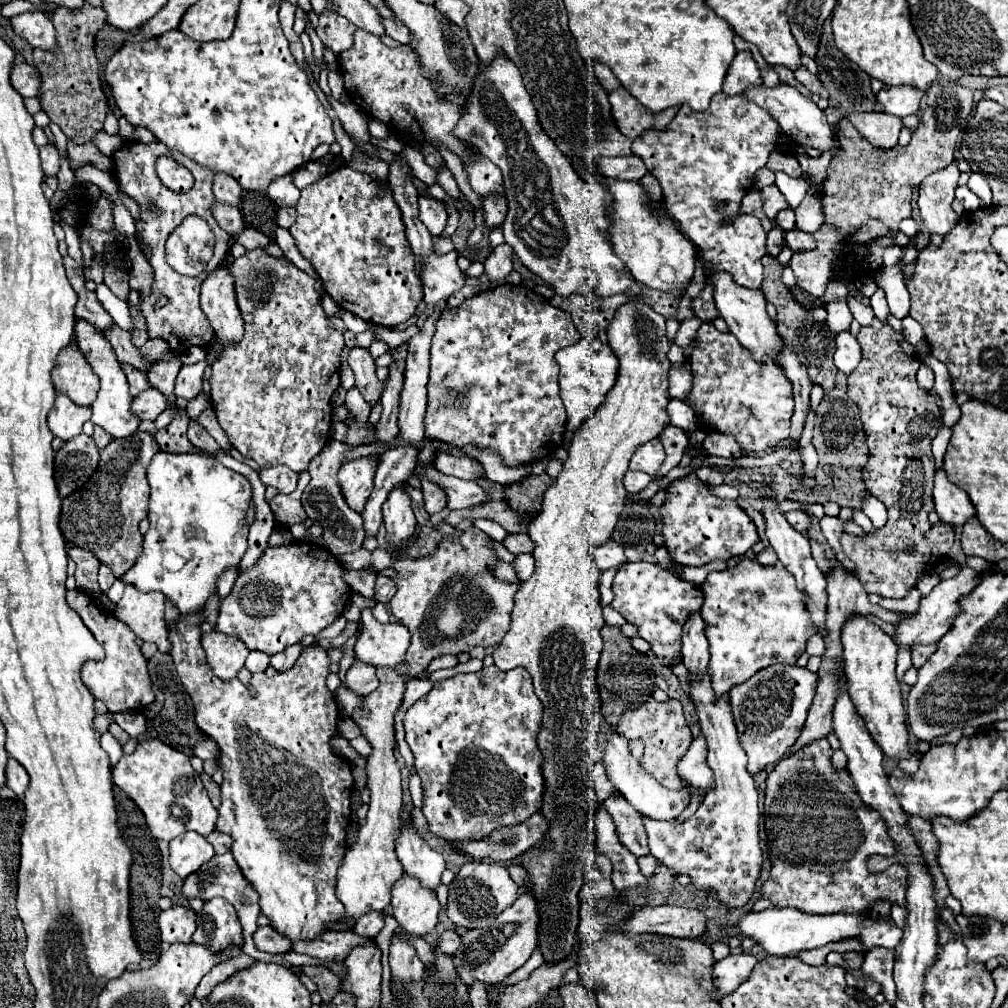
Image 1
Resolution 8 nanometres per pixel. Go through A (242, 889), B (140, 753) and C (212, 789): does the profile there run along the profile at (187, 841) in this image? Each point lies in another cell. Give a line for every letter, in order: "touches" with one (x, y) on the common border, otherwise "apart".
A: touches (200, 867)
B: touches (187, 831)
C: apart

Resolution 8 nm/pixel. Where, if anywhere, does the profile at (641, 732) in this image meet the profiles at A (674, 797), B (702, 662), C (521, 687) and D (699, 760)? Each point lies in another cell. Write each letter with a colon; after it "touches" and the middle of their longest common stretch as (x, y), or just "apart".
A: touches (656, 779)
B: apart
C: apart
D: touches (681, 760)

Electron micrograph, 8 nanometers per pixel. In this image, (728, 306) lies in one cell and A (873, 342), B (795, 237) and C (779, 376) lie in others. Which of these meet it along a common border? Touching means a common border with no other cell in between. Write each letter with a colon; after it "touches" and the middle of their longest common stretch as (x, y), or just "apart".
A: apart
B: apart
C: touches (750, 351)

